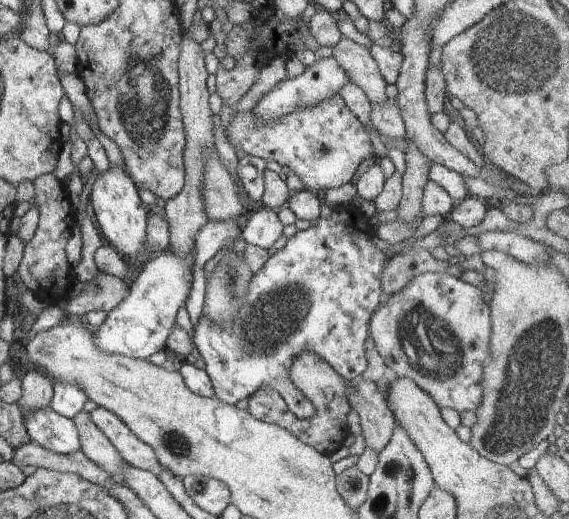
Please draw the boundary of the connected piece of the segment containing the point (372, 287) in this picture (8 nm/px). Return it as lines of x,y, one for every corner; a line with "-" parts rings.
346,209
332,210
326,218
317,218
312,227
297,231
285,246
270,256
262,267
250,276
241,301
239,313
228,326
219,326
206,316
200,316
193,328
191,342
204,360
204,372
210,379
214,397
235,405
239,399
249,398
260,387
273,388
297,419
310,418
315,409
308,399
294,389
289,379
292,361
303,352
319,356
345,381
360,376
365,370
363,355
367,324
381,293
380,271
387,260
370,240
374,234
364,215
349,215

